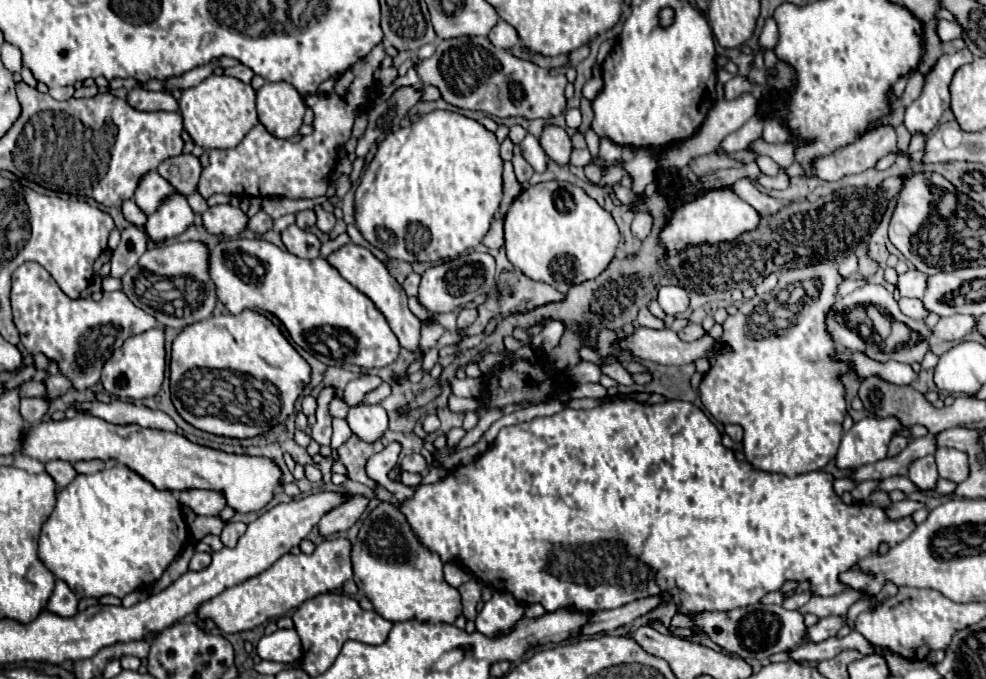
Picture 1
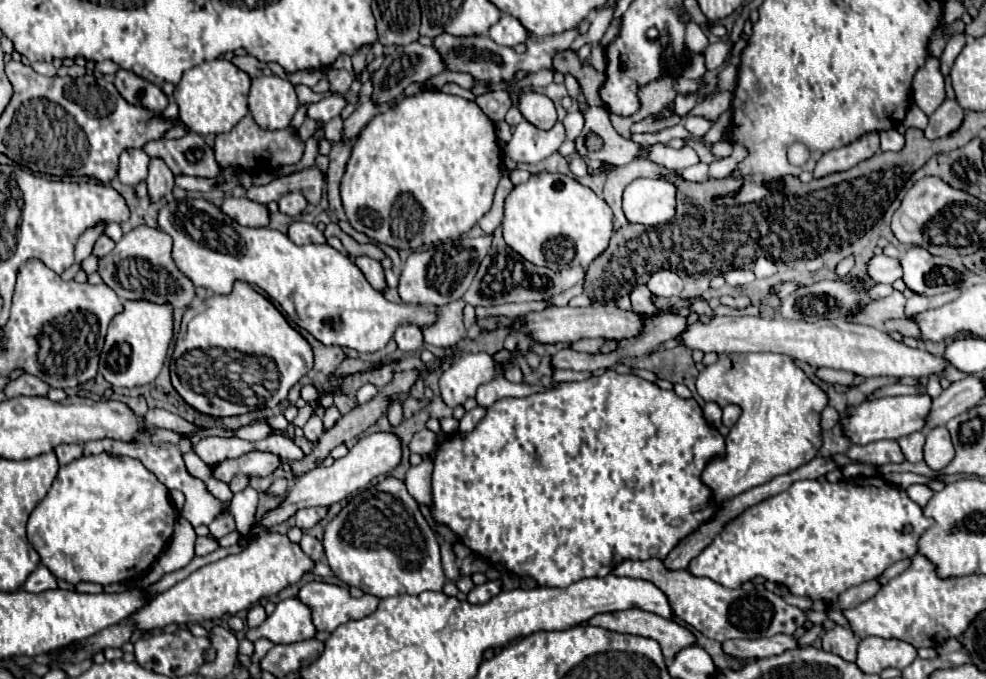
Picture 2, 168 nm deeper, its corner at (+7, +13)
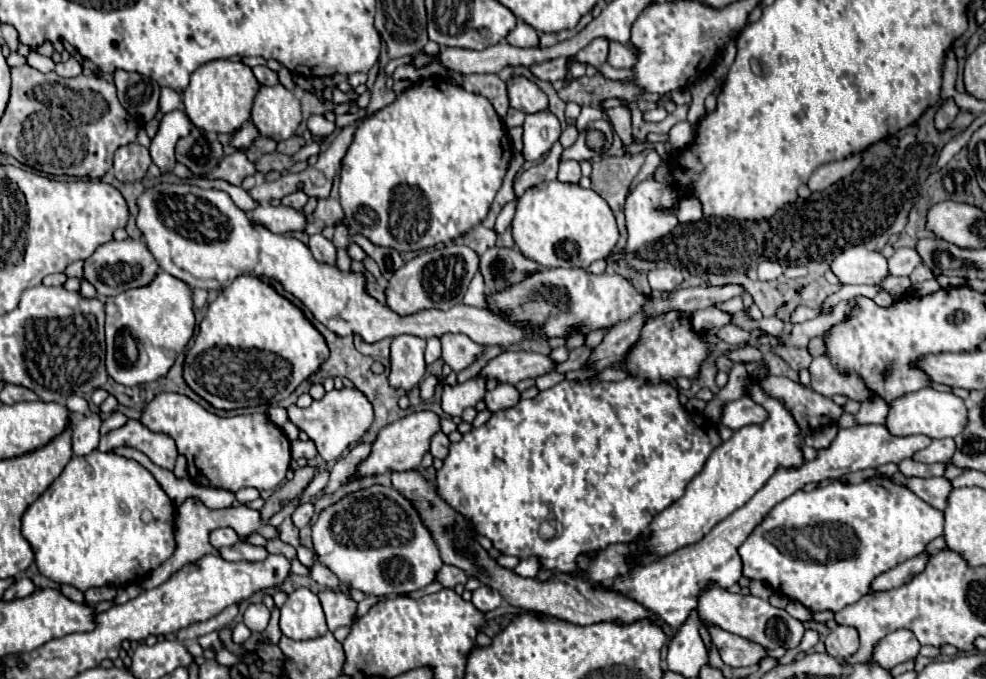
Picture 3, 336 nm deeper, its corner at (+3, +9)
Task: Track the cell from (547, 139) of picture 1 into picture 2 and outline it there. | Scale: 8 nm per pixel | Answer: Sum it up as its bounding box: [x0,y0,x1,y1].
[519,93,557,131]

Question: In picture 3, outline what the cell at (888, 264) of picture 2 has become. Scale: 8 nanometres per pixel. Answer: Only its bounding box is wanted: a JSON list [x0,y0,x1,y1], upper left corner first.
[831,245,887,285]

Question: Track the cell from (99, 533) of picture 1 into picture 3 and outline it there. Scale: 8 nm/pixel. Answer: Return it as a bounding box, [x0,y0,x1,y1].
[21,449,175,591]

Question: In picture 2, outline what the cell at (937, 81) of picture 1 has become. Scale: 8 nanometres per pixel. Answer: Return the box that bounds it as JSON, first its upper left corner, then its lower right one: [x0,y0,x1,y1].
[939,33,965,77]

